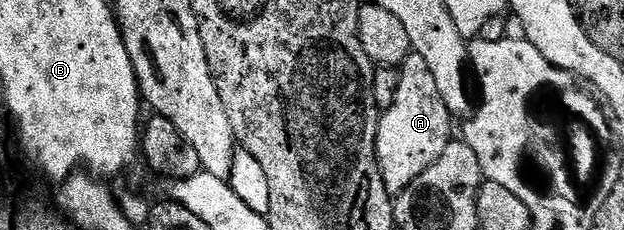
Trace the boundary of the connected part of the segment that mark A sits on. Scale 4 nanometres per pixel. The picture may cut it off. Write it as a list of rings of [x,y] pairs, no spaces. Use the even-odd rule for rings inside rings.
[[[414,53],[408,55],[399,71],[397,97],[393,105],[379,117],[379,128],[375,138],[375,157],[379,162],[381,177],[387,190],[392,193],[404,191],[410,183],[417,181],[441,153],[453,141],[451,135],[453,116],[448,111],[441,93],[437,93],[437,81],[425,65],[425,57]]]

